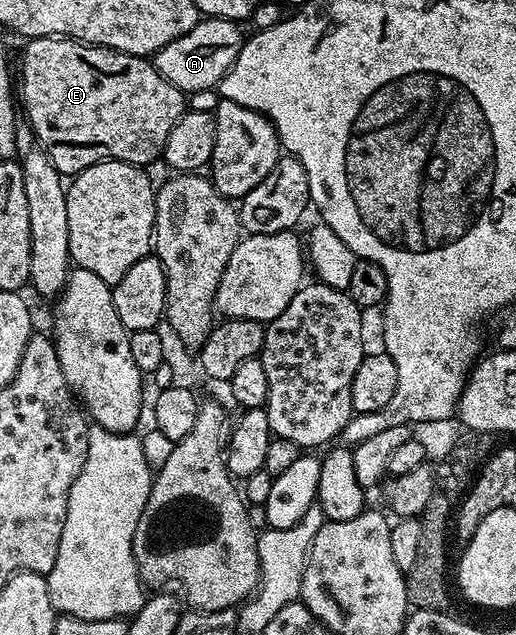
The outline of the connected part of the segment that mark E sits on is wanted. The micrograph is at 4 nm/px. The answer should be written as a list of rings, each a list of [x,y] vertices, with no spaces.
[[[33,38],[26,43],[23,50],[23,63],[17,66],[17,82],[19,78],[19,98],[23,101],[23,110],[26,122],[33,128],[37,140],[43,146],[43,151],[49,156],[53,168],[64,176],[74,176],[85,168],[98,162],[128,162],[134,166],[150,167],[154,158],[158,159],[165,148],[165,140],[169,140],[169,132],[173,132],[173,124],[185,113],[185,95],[161,72],[157,72],[154,61],[139,58],[135,54],[126,54],[120,50],[111,50],[107,46],[92,46],[73,38]]]

